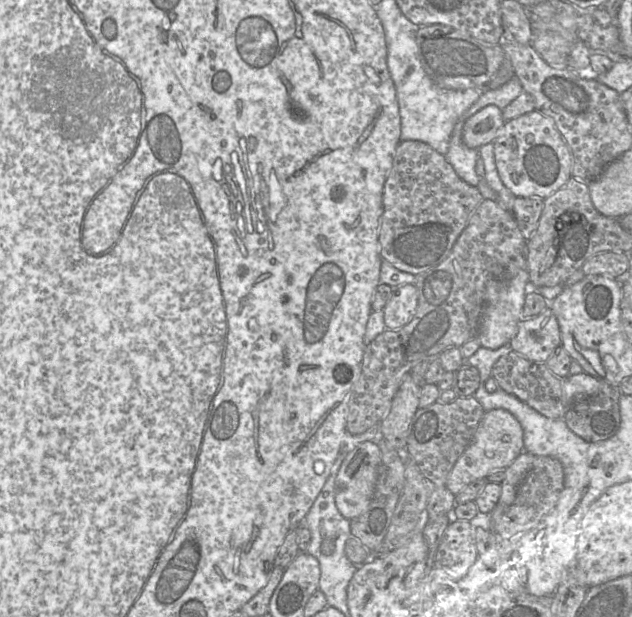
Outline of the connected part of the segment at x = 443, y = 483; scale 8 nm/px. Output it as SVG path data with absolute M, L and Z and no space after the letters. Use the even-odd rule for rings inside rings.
M475 397L457 398L450 404L435 403L419 408L410 426L408 457L439 492L448 490L449 477L456 463L475 447L488 411Z

